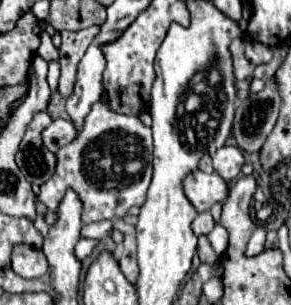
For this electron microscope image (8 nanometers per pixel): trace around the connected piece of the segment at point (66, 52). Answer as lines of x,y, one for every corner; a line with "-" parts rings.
91,26
91,28
83,28
79,32
71,32
71,30
63,30
61,32
61,48
59,48
59,62
61,62
61,78
59,78
59,94
61,96
69,96
75,84
75,70
77,70
77,62
83,58
85,50
89,48
91,40
95,38
95,34
99,32
99,26

